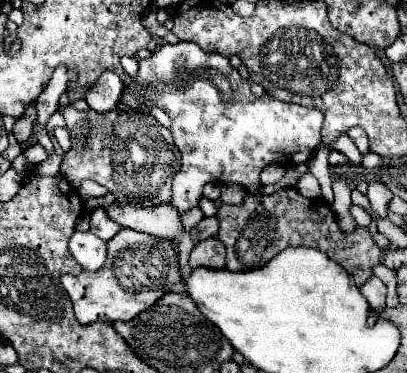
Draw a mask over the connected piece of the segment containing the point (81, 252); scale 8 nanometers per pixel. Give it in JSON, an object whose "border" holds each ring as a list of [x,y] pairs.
{"border":[[[76,231],[70,239],[70,253],[82,265],[82,269],[96,271],[106,261],[106,243],[90,231]]]}

